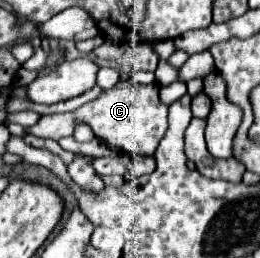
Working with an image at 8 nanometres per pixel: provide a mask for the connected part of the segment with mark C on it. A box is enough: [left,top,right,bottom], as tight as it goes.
[27,78,167,156]

